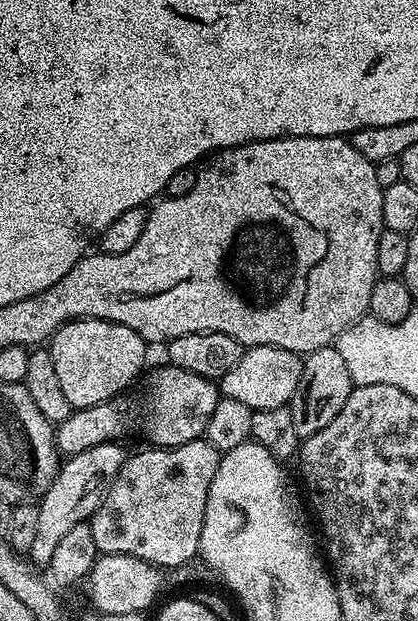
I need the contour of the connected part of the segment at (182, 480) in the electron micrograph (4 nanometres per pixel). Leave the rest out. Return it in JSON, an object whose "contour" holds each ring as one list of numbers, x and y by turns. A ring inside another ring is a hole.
{"contour":[[204,437,178,446,148,449,141,450,138,454,130,453,126,457,123,468,115,476,105,499,88,524,91,536,95,536,95,544,102,555,133,556,158,568,170,568,198,557,203,516,207,508,207,492,211,492,211,480,215,480,215,468,219,468,222,451,206,442]]}

